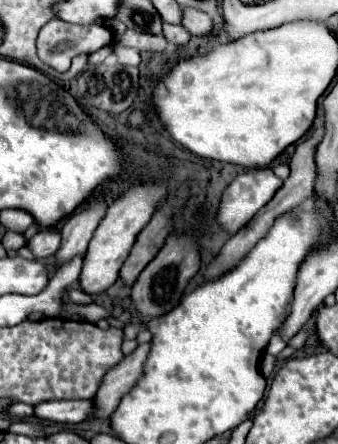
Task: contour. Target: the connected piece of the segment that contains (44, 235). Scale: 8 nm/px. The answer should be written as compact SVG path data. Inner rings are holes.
M55 228L39 230L39 232L27 242L29 250L33 252L33 256L35 256L37 260L53 256L53 254L57 252L59 244L61 244L61 234L59 234Z

